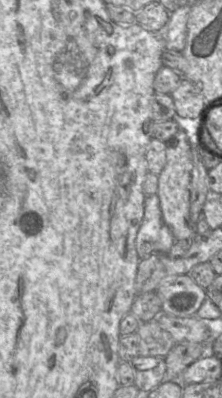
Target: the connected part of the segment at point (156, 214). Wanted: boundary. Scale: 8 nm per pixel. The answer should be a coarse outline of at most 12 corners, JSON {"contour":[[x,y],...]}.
{"contour":[[147,195],[144,217],[136,238],[140,260],[142,243],[154,245],[164,222],[158,195]]}

